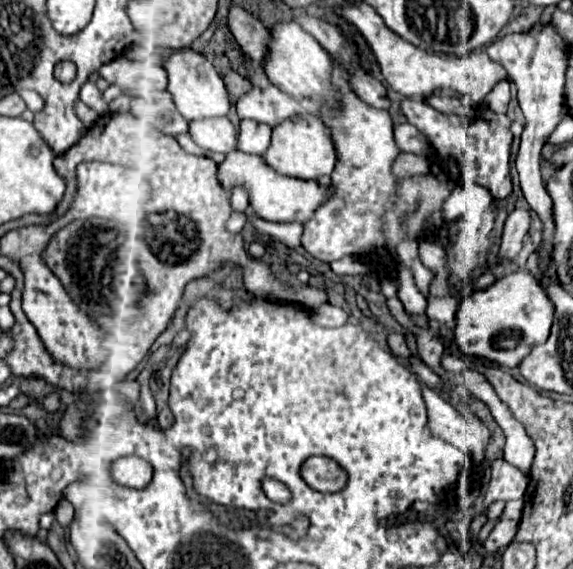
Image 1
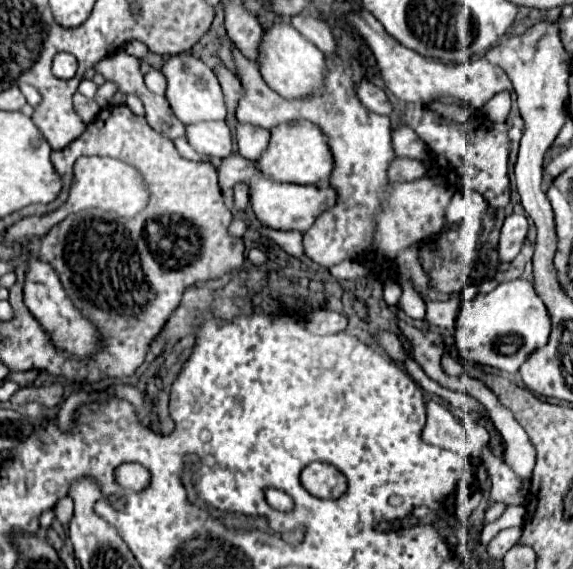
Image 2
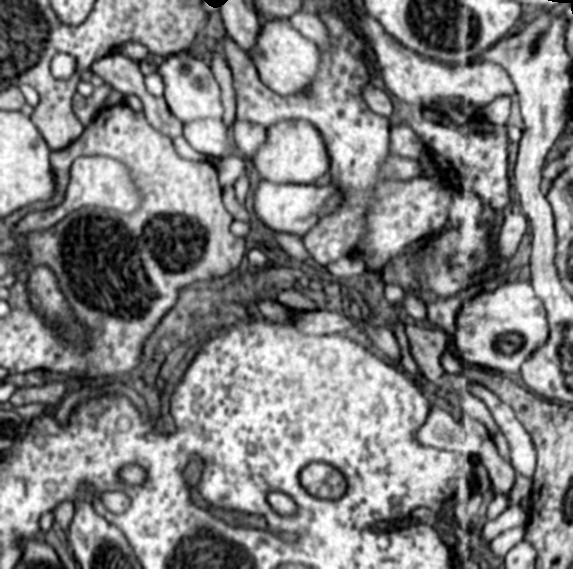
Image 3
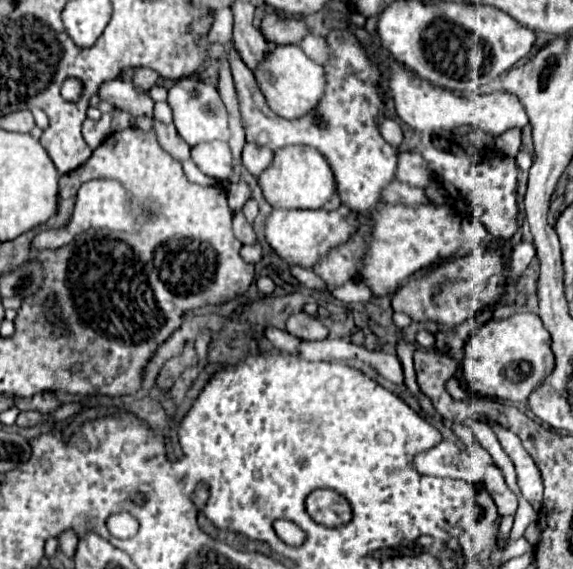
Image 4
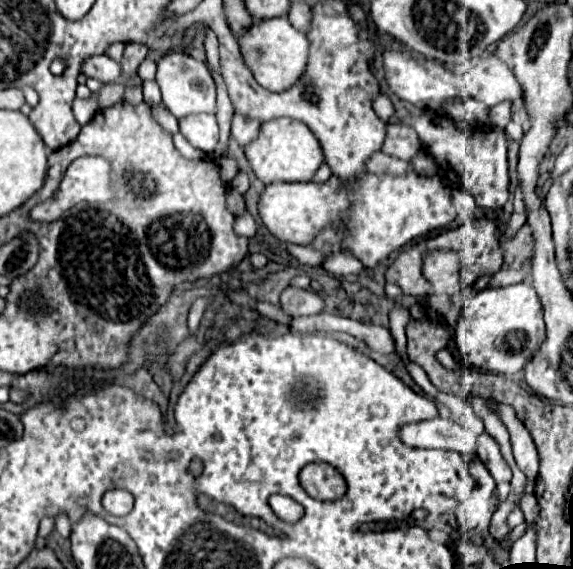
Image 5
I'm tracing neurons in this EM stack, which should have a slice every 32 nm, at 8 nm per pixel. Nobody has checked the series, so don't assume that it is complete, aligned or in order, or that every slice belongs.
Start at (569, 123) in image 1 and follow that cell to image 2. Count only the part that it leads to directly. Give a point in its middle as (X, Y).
(571, 130)

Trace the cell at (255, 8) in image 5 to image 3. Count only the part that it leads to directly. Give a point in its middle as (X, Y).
(283, 6)

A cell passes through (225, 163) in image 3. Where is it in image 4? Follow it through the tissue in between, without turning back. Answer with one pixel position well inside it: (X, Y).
(238, 193)

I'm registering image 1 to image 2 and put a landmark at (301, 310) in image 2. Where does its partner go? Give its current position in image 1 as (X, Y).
(301, 304)

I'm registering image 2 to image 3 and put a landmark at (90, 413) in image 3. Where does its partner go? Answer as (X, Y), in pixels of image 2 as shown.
(90, 413)

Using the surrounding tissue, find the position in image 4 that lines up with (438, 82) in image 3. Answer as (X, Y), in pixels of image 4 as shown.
(448, 110)

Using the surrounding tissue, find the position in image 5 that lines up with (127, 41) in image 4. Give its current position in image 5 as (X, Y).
(116, 17)

